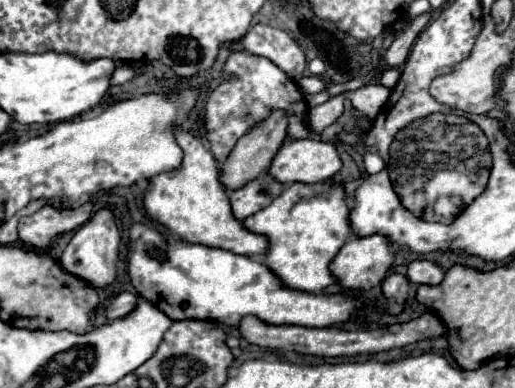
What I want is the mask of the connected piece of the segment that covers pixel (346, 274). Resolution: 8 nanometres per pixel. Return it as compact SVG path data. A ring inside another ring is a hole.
M381 235L351 237L339 249L335 259L331 261L329 271L331 271L331 275L335 275L335 279L341 287L353 289L353 291L369 291L385 279L391 261L393 261L393 245L385 237L381 237Z

